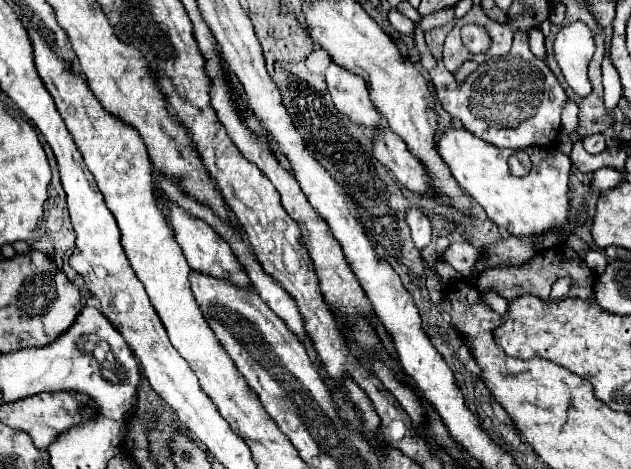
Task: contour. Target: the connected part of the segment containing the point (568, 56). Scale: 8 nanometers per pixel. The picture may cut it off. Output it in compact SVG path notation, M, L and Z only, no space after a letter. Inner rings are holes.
M583 22L563 26L555 38L555 60L567 84L581 97L592 91L588 80L589 58L593 56L593 34Z

